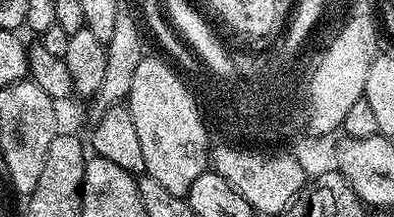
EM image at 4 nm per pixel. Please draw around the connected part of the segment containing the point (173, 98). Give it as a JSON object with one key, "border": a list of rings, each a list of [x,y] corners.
{"border":[[[143,56],[142,62],[136,67],[136,75],[132,75],[128,108],[132,123],[136,123],[136,135],[144,155],[145,176],[156,179],[156,183],[172,191],[172,195],[185,197],[192,183],[196,183],[196,179],[207,172],[212,136],[204,131],[203,110],[191,86],[183,80],[179,70],[171,65],[158,57]]]}

